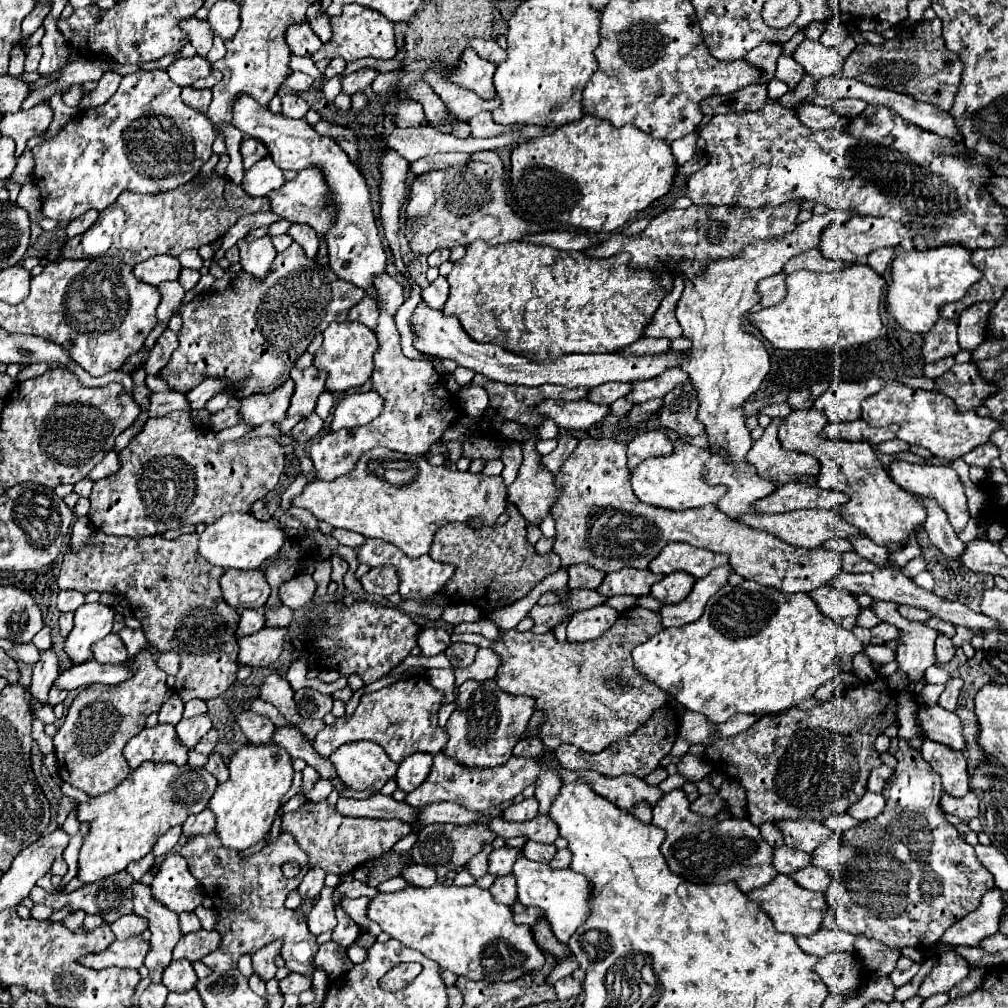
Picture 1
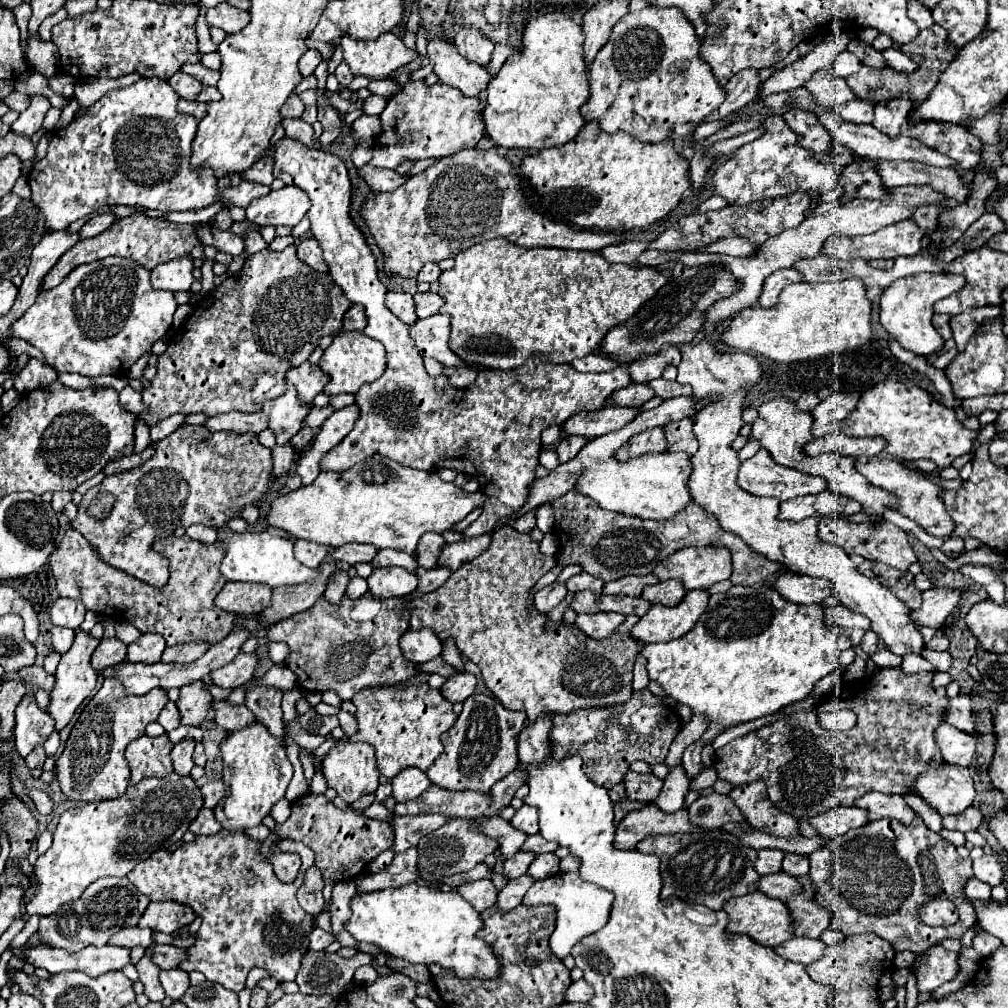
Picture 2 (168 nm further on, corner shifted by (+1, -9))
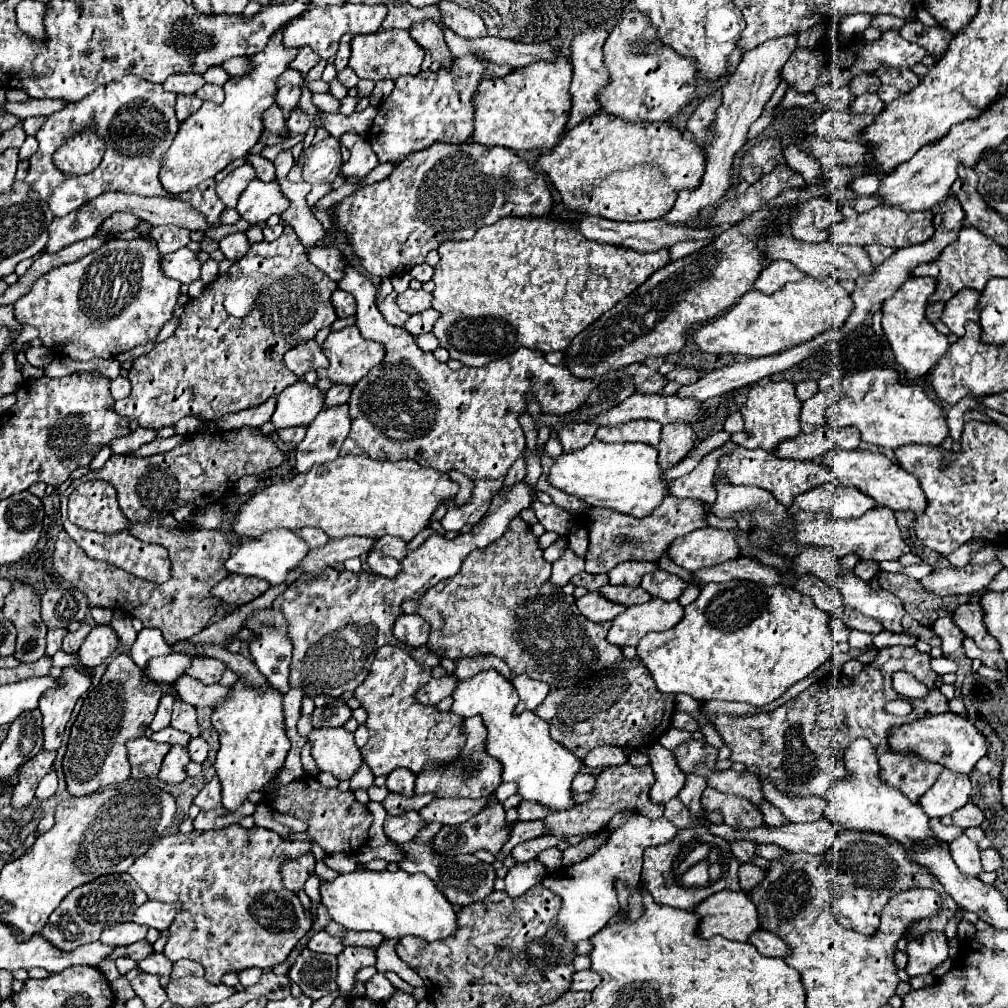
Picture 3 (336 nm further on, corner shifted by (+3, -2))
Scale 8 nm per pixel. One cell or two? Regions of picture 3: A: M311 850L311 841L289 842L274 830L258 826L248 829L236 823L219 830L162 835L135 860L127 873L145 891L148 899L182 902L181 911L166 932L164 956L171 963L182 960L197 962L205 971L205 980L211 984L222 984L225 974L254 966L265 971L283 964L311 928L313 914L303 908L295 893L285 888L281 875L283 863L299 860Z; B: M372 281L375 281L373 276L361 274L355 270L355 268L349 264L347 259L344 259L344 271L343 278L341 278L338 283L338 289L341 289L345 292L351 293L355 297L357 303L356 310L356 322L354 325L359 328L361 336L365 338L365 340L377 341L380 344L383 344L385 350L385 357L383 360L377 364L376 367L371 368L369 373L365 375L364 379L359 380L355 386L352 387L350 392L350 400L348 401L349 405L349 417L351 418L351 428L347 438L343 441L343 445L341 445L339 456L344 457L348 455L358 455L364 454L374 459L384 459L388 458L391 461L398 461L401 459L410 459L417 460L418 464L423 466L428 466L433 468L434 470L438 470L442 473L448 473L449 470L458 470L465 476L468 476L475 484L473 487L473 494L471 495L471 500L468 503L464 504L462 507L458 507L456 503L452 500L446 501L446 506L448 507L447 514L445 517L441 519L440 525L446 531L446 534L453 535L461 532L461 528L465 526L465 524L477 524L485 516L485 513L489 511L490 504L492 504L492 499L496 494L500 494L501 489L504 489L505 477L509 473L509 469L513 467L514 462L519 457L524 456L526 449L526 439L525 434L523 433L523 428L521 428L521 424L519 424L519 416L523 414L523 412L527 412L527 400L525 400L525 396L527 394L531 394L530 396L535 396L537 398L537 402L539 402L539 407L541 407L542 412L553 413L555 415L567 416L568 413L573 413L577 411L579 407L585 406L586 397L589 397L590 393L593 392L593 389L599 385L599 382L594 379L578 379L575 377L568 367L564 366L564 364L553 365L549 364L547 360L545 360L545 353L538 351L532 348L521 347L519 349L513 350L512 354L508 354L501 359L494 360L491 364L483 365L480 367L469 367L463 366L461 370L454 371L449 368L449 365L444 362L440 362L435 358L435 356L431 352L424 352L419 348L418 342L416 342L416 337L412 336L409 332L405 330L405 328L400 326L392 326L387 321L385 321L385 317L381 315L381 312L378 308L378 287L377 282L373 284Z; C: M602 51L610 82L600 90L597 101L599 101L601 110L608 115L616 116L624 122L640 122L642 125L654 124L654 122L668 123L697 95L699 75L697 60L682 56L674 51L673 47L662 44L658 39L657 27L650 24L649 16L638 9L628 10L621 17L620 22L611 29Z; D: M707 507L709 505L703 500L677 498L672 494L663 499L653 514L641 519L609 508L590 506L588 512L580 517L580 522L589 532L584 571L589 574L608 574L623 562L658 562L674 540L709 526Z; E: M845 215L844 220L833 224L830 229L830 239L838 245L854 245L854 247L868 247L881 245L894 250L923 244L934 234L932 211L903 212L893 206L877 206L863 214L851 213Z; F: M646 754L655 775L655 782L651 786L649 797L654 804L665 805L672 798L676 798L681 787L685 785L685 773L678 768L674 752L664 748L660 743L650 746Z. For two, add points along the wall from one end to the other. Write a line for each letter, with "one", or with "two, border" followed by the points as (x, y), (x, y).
A: one
B: one
C: one
D: one
E: one
F: one

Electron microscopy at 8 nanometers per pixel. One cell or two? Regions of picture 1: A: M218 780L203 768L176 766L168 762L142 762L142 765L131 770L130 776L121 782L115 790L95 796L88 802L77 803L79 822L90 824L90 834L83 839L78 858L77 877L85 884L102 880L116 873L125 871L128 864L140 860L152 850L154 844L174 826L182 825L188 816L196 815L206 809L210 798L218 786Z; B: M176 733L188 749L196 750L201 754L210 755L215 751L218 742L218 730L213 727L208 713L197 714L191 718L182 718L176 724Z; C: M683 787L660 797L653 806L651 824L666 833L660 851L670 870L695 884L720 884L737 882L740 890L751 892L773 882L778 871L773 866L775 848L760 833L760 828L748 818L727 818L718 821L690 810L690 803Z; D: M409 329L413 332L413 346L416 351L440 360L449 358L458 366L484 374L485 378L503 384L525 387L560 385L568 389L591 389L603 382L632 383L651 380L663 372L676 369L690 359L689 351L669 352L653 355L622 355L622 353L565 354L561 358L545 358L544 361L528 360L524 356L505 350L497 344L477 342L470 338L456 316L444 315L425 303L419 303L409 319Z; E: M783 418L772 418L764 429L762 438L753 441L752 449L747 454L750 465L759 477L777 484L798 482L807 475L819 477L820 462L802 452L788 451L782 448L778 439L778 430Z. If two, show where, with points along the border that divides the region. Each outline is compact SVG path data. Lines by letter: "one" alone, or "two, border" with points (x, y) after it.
A: one
B: two, border (213, 727), (198, 740), (193, 748)
C: one
D: one
E: one

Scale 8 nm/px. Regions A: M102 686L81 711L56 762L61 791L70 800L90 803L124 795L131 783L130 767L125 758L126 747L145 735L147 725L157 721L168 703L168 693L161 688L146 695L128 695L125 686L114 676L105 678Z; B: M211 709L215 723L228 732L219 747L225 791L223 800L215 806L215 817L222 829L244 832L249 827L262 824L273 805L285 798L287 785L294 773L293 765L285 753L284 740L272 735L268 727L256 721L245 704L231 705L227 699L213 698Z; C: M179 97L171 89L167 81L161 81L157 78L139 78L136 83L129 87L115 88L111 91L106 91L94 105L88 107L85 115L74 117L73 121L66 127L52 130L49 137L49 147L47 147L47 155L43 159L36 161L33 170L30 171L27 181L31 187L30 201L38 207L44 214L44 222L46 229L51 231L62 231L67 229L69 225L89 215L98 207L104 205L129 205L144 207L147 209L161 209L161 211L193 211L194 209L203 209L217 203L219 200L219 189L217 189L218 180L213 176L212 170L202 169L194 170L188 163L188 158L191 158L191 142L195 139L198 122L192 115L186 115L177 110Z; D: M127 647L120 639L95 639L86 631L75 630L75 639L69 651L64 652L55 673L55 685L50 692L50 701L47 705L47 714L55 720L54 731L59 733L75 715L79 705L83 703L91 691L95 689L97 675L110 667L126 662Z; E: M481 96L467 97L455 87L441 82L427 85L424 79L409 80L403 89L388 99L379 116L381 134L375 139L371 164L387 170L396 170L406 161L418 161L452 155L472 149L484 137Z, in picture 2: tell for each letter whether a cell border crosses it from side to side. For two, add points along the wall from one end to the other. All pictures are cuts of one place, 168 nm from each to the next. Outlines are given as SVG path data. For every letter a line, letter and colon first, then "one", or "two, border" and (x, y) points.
A: one
B: two, border (255, 721), (241, 727), (228, 732)
C: one
D: two, border (100, 640), (90, 654), (89, 660), (90, 666), (97, 673)
E: one

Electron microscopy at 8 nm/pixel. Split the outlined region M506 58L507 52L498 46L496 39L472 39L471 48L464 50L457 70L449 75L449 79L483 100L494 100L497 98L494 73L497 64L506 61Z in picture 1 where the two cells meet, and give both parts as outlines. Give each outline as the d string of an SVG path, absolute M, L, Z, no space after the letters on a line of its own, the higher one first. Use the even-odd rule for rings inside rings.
M472 39L471 49L474 49L483 60L488 60L488 62L493 62L496 65L506 61L507 58L507 52L498 46L496 39Z
M467 48L462 53L457 70L449 75L449 79L453 84L474 92L483 100L494 100L497 98L494 86L496 70L496 64L483 60L474 49Z

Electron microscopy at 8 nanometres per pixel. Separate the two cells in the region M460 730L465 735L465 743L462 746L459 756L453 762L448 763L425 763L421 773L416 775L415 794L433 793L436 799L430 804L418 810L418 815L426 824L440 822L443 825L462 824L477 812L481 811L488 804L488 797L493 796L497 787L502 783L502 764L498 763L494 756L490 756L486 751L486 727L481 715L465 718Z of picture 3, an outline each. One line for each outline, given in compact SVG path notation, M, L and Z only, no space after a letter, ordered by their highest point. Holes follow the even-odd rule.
M481 715L465 718L460 730L465 735L465 743L459 756L453 762L425 763L421 773L416 775L415 794L433 793L436 798L486 798L493 796L502 783L502 764L486 751L486 727Z
M436 798L418 810L418 815L426 824L440 822L443 825L462 824L488 804L486 798Z

